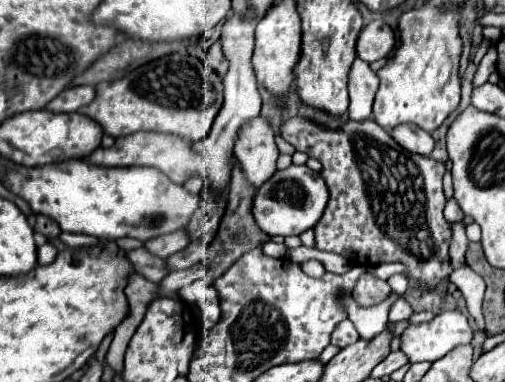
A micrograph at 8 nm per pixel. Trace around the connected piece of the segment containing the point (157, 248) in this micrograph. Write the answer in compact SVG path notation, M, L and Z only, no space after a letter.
M183 229L183 231L171 233L171 235L163 235L163 237L159 237L159 239L149 239L149 241L145 243L145 249L151 251L153 255L157 255L157 257L167 259L167 257L173 255L173 253L183 251L189 243L191 243L189 231Z

